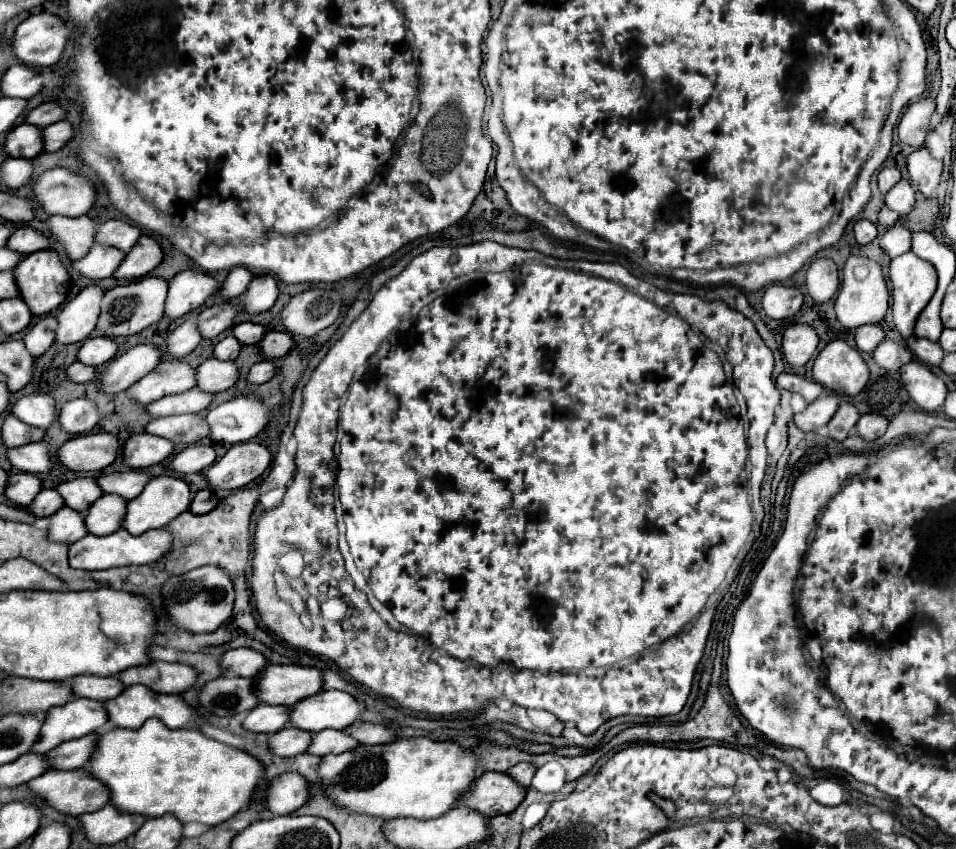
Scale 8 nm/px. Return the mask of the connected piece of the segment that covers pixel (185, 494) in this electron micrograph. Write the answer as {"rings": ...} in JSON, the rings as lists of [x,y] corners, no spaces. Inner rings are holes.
{"rings":[[[157,476],[147,482],[147,488],[135,498],[127,502],[127,512],[123,516],[123,528],[129,534],[143,534],[151,528],[165,528],[173,518],[177,518],[181,512],[187,512],[191,504],[191,490],[181,478],[173,476]]]}

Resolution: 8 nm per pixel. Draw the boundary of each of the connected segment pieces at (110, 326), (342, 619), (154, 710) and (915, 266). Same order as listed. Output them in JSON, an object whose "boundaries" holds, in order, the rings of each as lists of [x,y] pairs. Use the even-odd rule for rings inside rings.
{"boundaries":[[[[145,276],[131,284],[119,284],[111,290],[105,290],[101,298],[101,314],[95,328],[97,334],[105,338],[117,338],[117,336],[131,336],[141,332],[143,328],[163,318],[165,296],[167,296],[167,282],[155,276]]],[[[479,242],[479,244],[469,244],[469,246],[457,246],[457,248],[431,248],[431,250],[427,250],[427,252],[423,252],[423,254],[419,254],[419,256],[417,256],[417,258],[413,258],[413,260],[411,260],[411,262],[409,262],[409,266],[407,266],[407,268],[405,268],[405,270],[403,270],[403,272],[401,272],[401,274],[399,274],[399,276],[395,276],[395,278],[391,278],[391,280],[389,280],[389,282],[385,282],[385,284],[383,284],[383,288],[381,288],[381,290],[379,290],[379,292],[377,292],[377,294],[375,294],[375,298],[373,298],[373,300],[371,300],[371,302],[369,302],[369,306],[367,306],[367,308],[365,308],[365,312],[363,312],[363,314],[361,314],[361,316],[359,316],[359,318],[357,318],[357,320],[355,320],[355,322],[353,322],[353,324],[351,324],[351,326],[349,326],[349,330],[347,330],[347,332],[345,332],[345,334],[343,334],[343,336],[341,336],[341,338],[339,338],[339,340],[337,340],[337,342],[335,342],[335,344],[333,344],[333,346],[331,346],[331,350],[329,350],[329,352],[327,352],[327,356],[325,356],[325,358],[323,358],[323,360],[321,360],[321,364],[319,364],[319,366],[317,366],[317,368],[315,368],[315,370],[313,370],[313,374],[311,374],[311,378],[309,378],[309,382],[307,382],[307,384],[305,384],[305,388],[303,388],[303,408],[301,408],[301,414],[299,414],[299,420],[297,420],[297,426],[295,426],[295,438],[297,438],[297,458],[295,458],[295,462],[297,462],[297,472],[295,472],[295,476],[293,476],[293,480],[291,480],[291,482],[289,482],[289,488],[287,488],[287,492],[285,492],[285,496],[283,496],[283,500],[281,500],[281,504],[279,504],[279,506],[275,506],[275,508],[271,508],[271,510],[265,510],[265,512],[263,512],[263,514],[261,514],[261,516],[259,516],[259,520],[257,520],[257,526],[255,526],[255,534],[253,534],[253,546],[255,546],[255,548],[253,548],[253,558],[251,558],[251,578],[249,578],[249,586],[251,586],[251,592],[253,592],[253,598],[255,598],[255,600],[253,600],[253,602],[255,602],[255,608],[257,608],[257,612],[259,612],[259,616],[261,616],[261,620],[263,620],[263,624],[265,624],[265,626],[267,626],[267,628],[269,628],[269,630],[271,630],[271,632],[273,632],[273,634],[275,634],[275,636],[279,636],[279,638],[281,638],[281,640],[285,640],[285,642],[287,642],[287,644],[289,644],[289,646],[295,646],[295,648],[299,648],[299,650],[309,650],[309,652],[313,652],[313,654],[317,654],[317,656],[325,656],[325,658],[329,658],[329,660],[333,660],[333,662],[335,662],[335,664],[337,664],[337,666],[339,666],[339,668],[341,668],[341,670],[343,670],[343,672],[347,672],[347,674],[349,674],[349,676],[351,676],[351,678],[353,678],[353,680],[355,680],[355,682],[359,682],[359,684],[363,684],[363,686],[367,686],[367,688],[369,688],[369,690],[373,690],[373,692],[377,692],[377,694],[381,694],[381,696],[385,696],[385,698],[393,698],[393,700],[395,700],[395,702],[397,702],[397,704],[399,704],[399,706],[403,706],[403,708],[409,708],[409,710],[413,710],[413,712],[423,712],[423,714],[431,714],[431,716],[449,716],[449,714],[457,714],[457,712],[477,712],[477,710],[481,710],[481,708],[483,708],[483,706],[485,706],[485,702],[493,702],[493,700],[495,700],[495,698],[505,698],[505,700],[511,700],[511,702],[513,702],[513,704],[517,704],[517,706],[523,706],[523,708],[539,708],[539,710],[547,710],[547,712],[553,712],[553,714],[555,714],[555,716],[557,716],[557,718],[559,718],[559,720],[561,720],[561,722],[575,722],[575,726],[577,726],[577,728],[579,728],[579,732],[581,732],[581,734],[593,734],[593,732],[595,732],[595,730],[597,730],[597,728],[599,728],[599,726],[601,726],[601,724],[605,724],[605,722],[607,722],[607,720],[611,720],[611,718],[615,718],[615,716],[623,716],[623,714],[631,714],[631,716],[653,716],[653,718],[659,718],[659,716],[669,716],[669,714],[677,714],[677,712],[681,712],[681,710],[683,710],[683,706],[685,706],[685,702],[687,702],[687,698],[689,698],[689,692],[691,692],[691,684],[693,684],[693,676],[695,676],[695,672],[697,672],[697,664],[699,664],[699,662],[701,662],[701,658],[703,658],[703,650],[705,650],[705,642],[707,642],[707,636],[709,636],[709,630],[711,630],[711,620],[713,620],[713,617],[714,617],[714,614],[715,614],[715,611],[716,611],[716,609],[717,609],[717,607],[718,607],[718,605],[719,605],[719,603],[720,603],[720,601],[721,601],[721,599],[722,599],[722,598],[723,598],[723,596],[724,596],[724,595],[725,595],[725,593],[726,593],[726,591],[727,591],[727,590],[728,590],[728,588],[729,588],[729,587],[730,587],[730,585],[731,585],[731,583],[732,583],[732,582],[733,582],[733,581],[734,581],[734,579],[735,579],[735,578],[736,578],[736,576],[737,576],[737,575],[738,575],[738,573],[739,573],[739,570],[740,570],[740,567],[741,567],[741,565],[742,565],[742,562],[743,562],[743,561],[744,561],[744,559],[745,559],[745,557],[746,557],[746,555],[747,555],[747,554],[748,554],[748,552],[749,552],[749,551],[750,551],[750,549],[751,549],[751,548],[752,548],[752,545],[753,545],[753,543],[754,543],[754,542],[755,542],[755,540],[756,540],[756,539],[757,539],[757,538],[758,538],[758,537],[759,537],[759,536],[760,536],[760,530],[761,530],[761,529],[760,529],[760,528],[761,528],[761,527],[760,527],[760,525],[761,525],[761,524],[762,524],[762,521],[763,521],[763,518],[764,518],[764,515],[765,515],[765,512],[764,512],[764,507],[763,507],[763,505],[762,505],[762,503],[761,503],[761,502],[762,502],[762,501],[761,501],[761,496],[760,496],[760,492],[761,492],[761,484],[762,484],[762,481],[763,481],[763,479],[764,479],[764,476],[765,476],[765,474],[766,474],[766,472],[765,472],[765,471],[766,471],[766,469],[767,469],[767,448],[765,448],[765,436],[767,436],[767,430],[769,430],[769,426],[771,426],[771,424],[773,424],[773,420],[775,420],[775,416],[773,416],[773,410],[775,410],[775,406],[777,406],[777,404],[779,404],[779,400],[781,400],[781,394],[779,394],[779,390],[777,390],[777,386],[775,386],[775,382],[773,382],[773,380],[771,380],[771,374],[773,374],[773,352],[771,352],[771,350],[769,350],[769,348],[767,348],[767,346],[765,346],[765,344],[763,344],[763,346],[761,346],[761,348],[759,348],[759,344],[761,344],[761,342],[763,342],[763,340],[761,340],[761,336],[759,336],[759,334],[757,334],[757,330],[755,330],[755,326],[753,326],[753,324],[751,324],[751,320],[749,320],[749,319],[748,319],[748,318],[745,318],[745,316],[743,316],[743,315],[742,315],[742,314],[741,314],[741,313],[739,313],[739,312],[737,312],[737,311],[736,311],[736,310],[733,310],[733,309],[732,309],[732,308],[727,308],[727,306],[725,306],[725,304],[719,304],[719,302],[703,302],[703,300],[701,300],[701,298],[697,298],[697,296],[689,296],[689,294],[671,294],[671,292],[663,292],[663,290],[659,290],[659,288],[655,288],[655,286],[651,286],[651,284],[647,284],[647,282],[643,282],[643,280],[639,280],[639,278],[635,278],[635,276],[633,276],[633,274],[631,274],[631,272],[629,272],[629,271],[628,271],[628,270],[625,270],[625,268],[623,268],[623,266],[621,266],[621,264],[611,264],[611,262],[609,262],[609,264],[605,264],[605,262],[592,262],[592,261],[587,261],[587,260],[569,260],[569,259],[566,259],[566,260],[562,260],[562,259],[559,259],[559,258],[554,258],[554,257],[551,257],[551,256],[545,256],[545,254],[541,254],[541,252],[537,252],[537,251],[535,251],[535,250],[519,250],[519,248],[509,248],[509,246],[503,246],[503,244],[495,244],[495,242]],[[393,330],[395,330],[395,336],[393,336],[393,340],[391,340],[391,336],[389,336],[389,334],[391,334],[391,332],[393,332]],[[701,335],[702,335],[702,336],[704,336],[704,337],[705,337],[705,338],[706,338],[706,339],[707,339],[707,338],[709,338],[709,340],[711,340],[711,342],[715,342],[715,344],[719,344],[719,346],[721,346],[721,348],[722,348],[722,349],[723,349],[723,352],[725,352],[725,354],[727,354],[727,359],[726,359],[726,355],[725,355],[725,360],[726,360],[726,361],[727,361],[727,360],[729,360],[729,362],[731,362],[731,366],[733,366],[733,378],[735,378],[735,384],[737,384],[737,388],[739,388],[739,390],[741,390],[741,393],[740,393],[740,392],[739,392],[739,390],[738,390],[738,389],[737,389],[737,388],[736,388],[736,386],[735,386],[735,385],[734,385],[734,383],[733,383],[733,382],[732,382],[732,383],[729,383],[729,382],[728,382],[728,381],[727,381],[727,378],[726,378],[726,375],[725,375],[725,372],[724,372],[724,369],[723,369],[723,361],[722,361],[722,360],[721,360],[721,358],[719,358],[719,356],[718,356],[718,354],[717,354],[717,353],[716,353],[716,352],[715,352],[715,351],[713,351],[713,350],[712,350],[712,349],[709,349],[709,348],[707,348],[707,347],[705,347],[705,344],[704,344],[704,343],[703,343],[703,340],[702,340],[702,338],[701,338]],[[395,460],[419,460],[419,464],[395,464]],[[435,492],[459,492],[459,496],[435,496]],[[327,544],[337,544],[337,548],[335,548],[335,552],[341,552],[341,556],[339,556],[339,560],[343,560],[343,564],[335,564],[335,560],[327,560]],[[300,550],[301,550],[301,552],[303,552],[303,556],[305,556],[305,560],[307,560],[307,564],[305,564],[305,560],[304,560],[304,557],[303,557],[303,576],[301,576],[301,578],[291,578],[291,576],[287,576],[287,574],[285,574],[285,572],[283,572],[283,568],[281,568],[281,566],[279,566],[279,560],[281,560],[281,556],[283,556],[283,554],[287,554],[287,552],[300,552]]],[[[133,684],[133,686],[127,686],[115,700],[107,700],[103,702],[105,706],[105,712],[109,716],[109,720],[119,726],[119,728],[131,728],[131,730],[137,730],[145,720],[149,718],[159,718],[161,722],[165,722],[167,728],[185,728],[187,724],[197,724],[201,726],[203,722],[199,720],[199,716],[195,714],[193,708],[189,708],[185,704],[185,700],[181,696],[173,696],[173,694],[157,694],[157,692],[151,692],[147,686],[141,686],[141,684]]],[[[907,252],[907,254],[891,260],[891,264],[889,264],[889,280],[893,284],[891,314],[893,314],[895,328],[899,330],[899,334],[903,338],[913,336],[913,326],[917,322],[917,316],[927,306],[927,302],[931,300],[931,296],[933,296],[933,292],[937,288],[937,272],[929,262],[923,262],[913,252]]]]}

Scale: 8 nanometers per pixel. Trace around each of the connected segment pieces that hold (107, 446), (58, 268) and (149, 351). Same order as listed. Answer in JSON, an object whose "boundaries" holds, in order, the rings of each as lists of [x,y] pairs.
{"boundaries":[[[[85,434],[67,440],[59,452],[57,460],[73,472],[89,472],[107,468],[119,450],[119,440],[113,434]]],[[[39,250],[39,252],[23,256],[23,260],[19,260],[19,264],[13,268],[13,276],[19,288],[19,294],[23,302],[29,306],[33,316],[45,316],[53,312],[65,300],[69,274],[53,250]]],[[[139,344],[125,354],[109,362],[103,374],[99,374],[99,390],[117,394],[127,390],[131,384],[149,374],[159,364],[161,352],[151,344]]]]}

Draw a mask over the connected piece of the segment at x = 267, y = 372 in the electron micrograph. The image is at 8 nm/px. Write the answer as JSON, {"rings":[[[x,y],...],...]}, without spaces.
{"rings":[[[261,360],[257,364],[251,366],[251,370],[247,372],[247,382],[249,384],[265,384],[275,376],[275,364],[271,360]]]}

